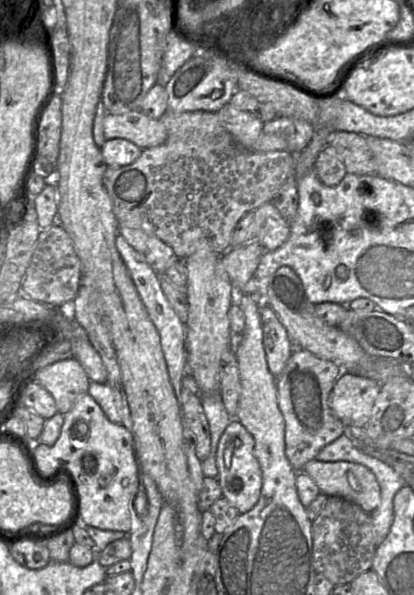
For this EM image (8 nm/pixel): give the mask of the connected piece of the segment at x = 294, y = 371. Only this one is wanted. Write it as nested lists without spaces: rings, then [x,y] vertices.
[[[298,348],[277,377],[278,405],[285,421],[285,453],[297,473],[303,472],[304,466],[315,459],[323,447],[346,434],[346,426],[330,406],[334,383],[345,372],[348,371],[335,362]]]

